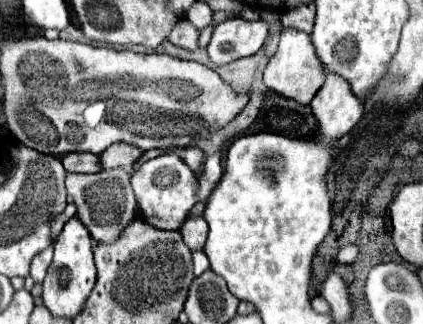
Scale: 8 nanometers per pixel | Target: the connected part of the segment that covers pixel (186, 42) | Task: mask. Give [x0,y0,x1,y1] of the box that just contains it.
[168,18,198,50]

